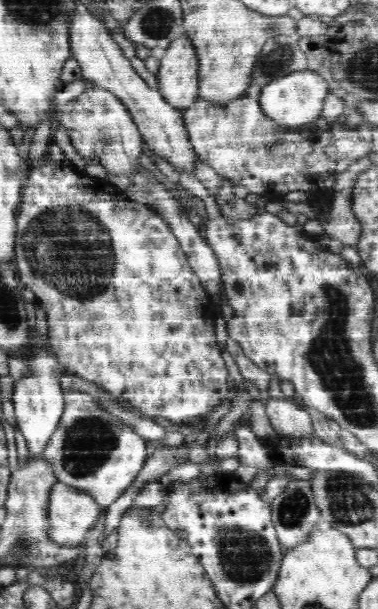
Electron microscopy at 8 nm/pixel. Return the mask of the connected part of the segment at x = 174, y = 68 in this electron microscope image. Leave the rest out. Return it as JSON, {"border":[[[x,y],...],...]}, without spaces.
{"border":[[[183,35],[166,50],[157,74],[158,90],[173,108],[187,109],[199,98],[199,61],[192,42]]]}

